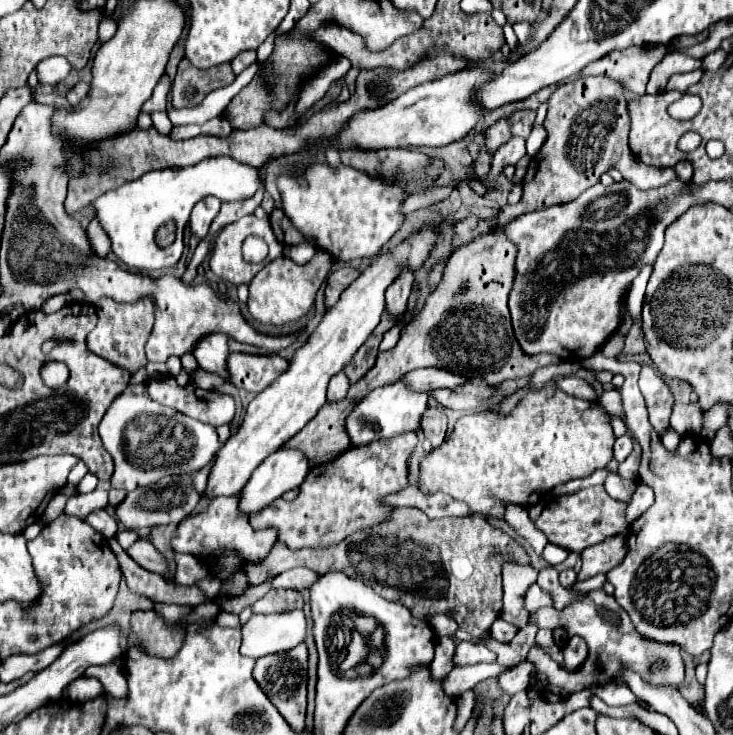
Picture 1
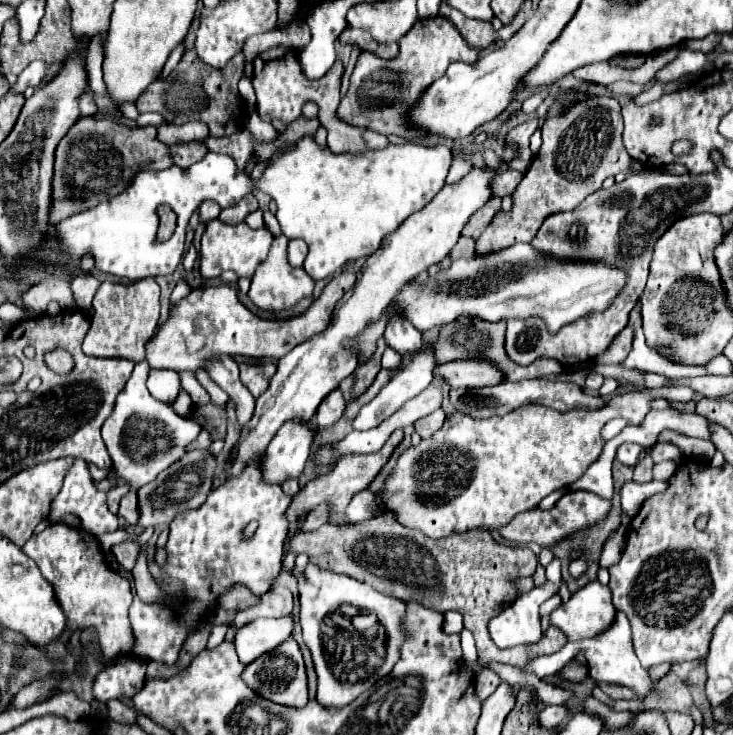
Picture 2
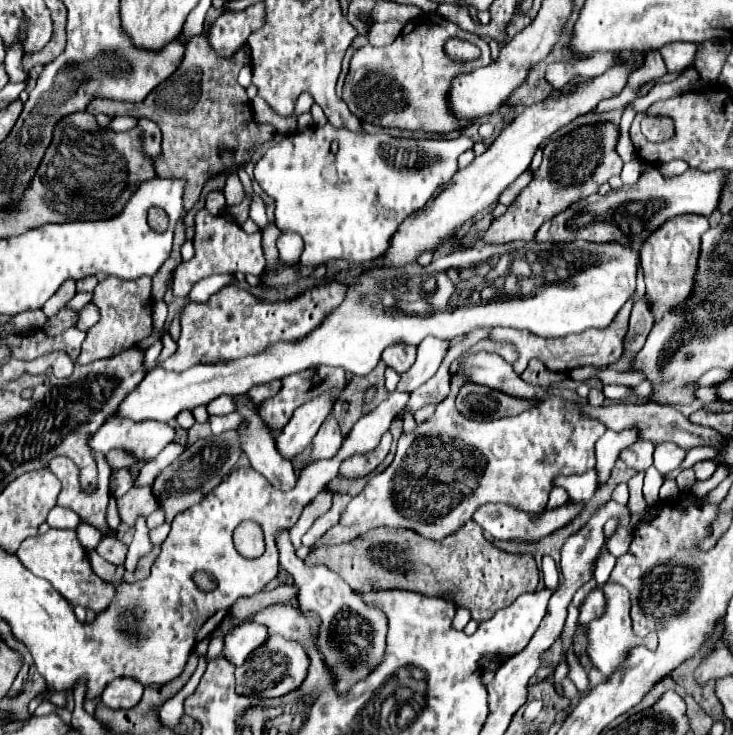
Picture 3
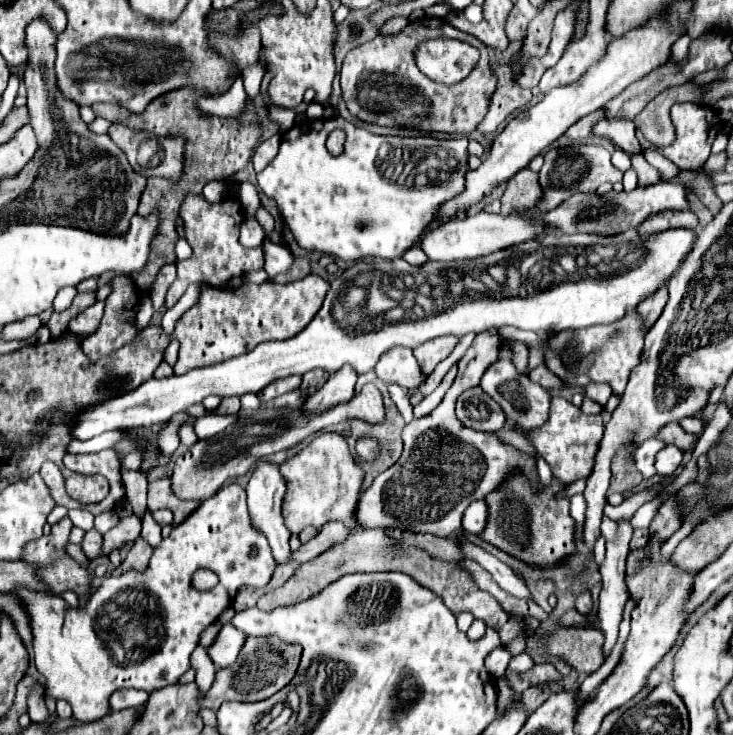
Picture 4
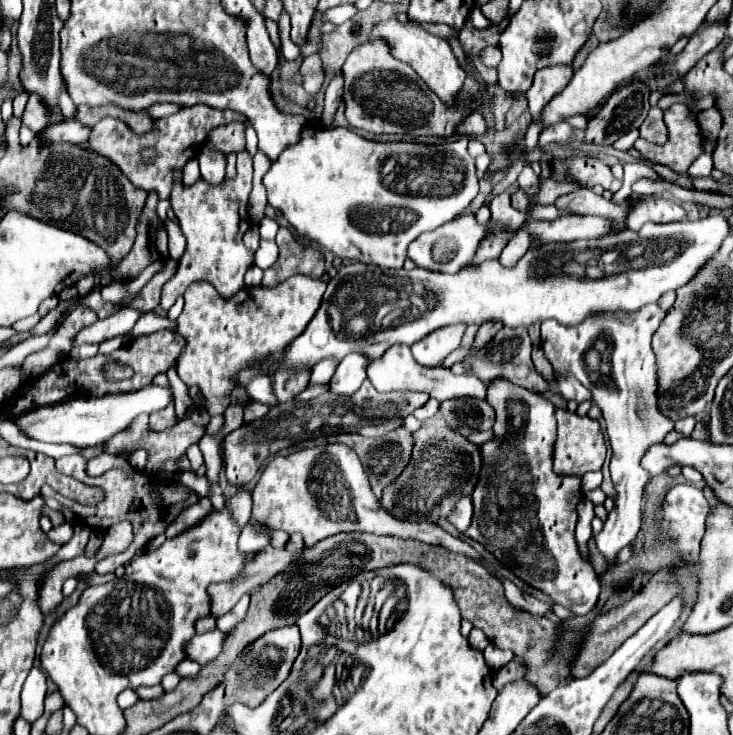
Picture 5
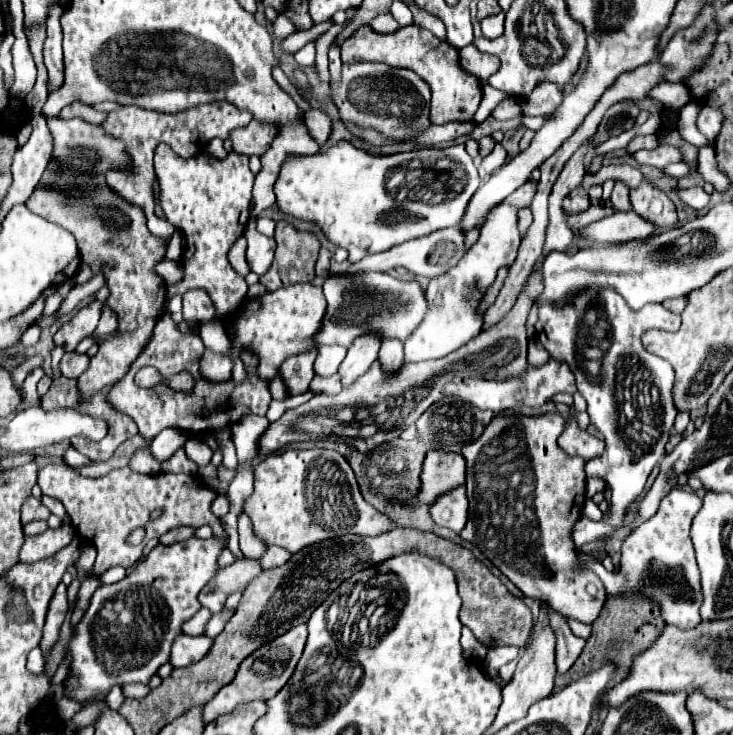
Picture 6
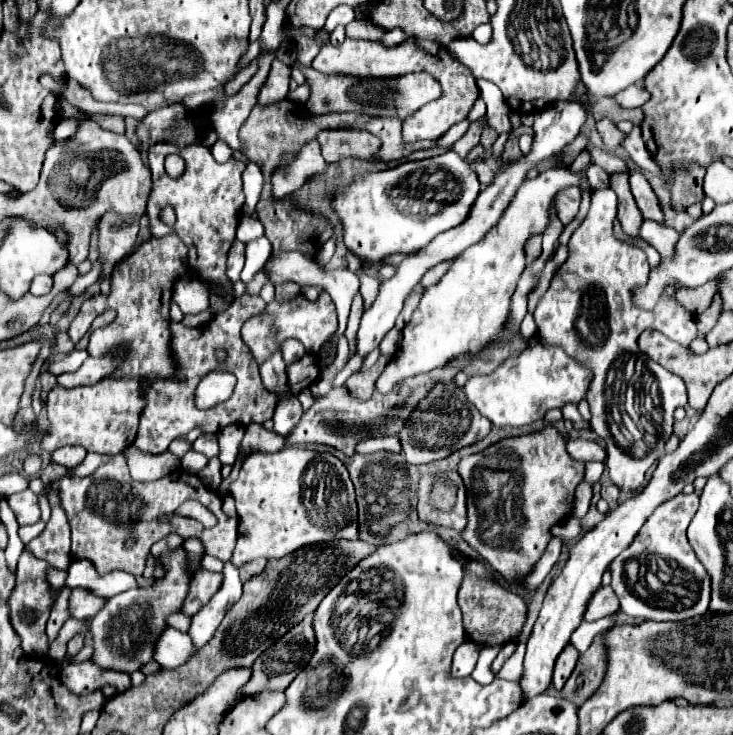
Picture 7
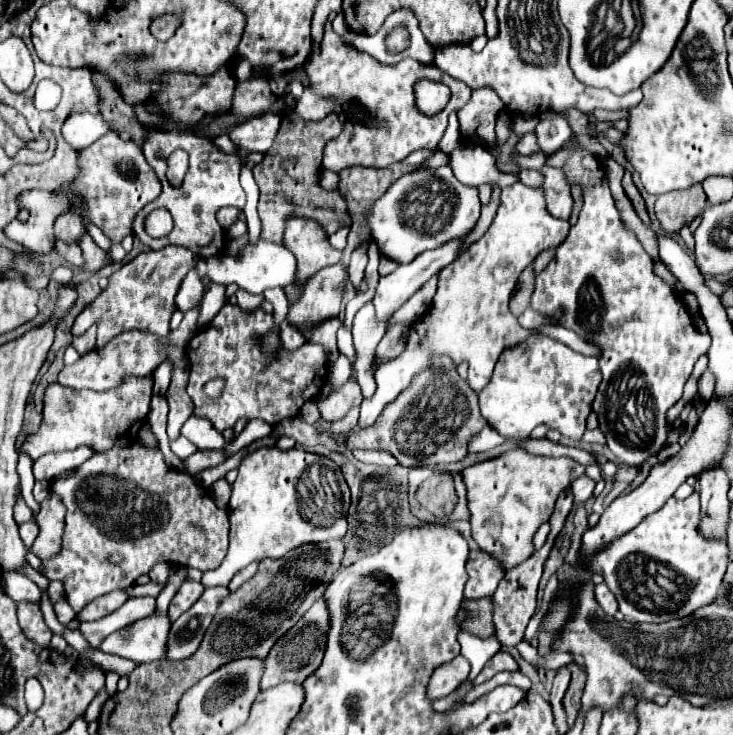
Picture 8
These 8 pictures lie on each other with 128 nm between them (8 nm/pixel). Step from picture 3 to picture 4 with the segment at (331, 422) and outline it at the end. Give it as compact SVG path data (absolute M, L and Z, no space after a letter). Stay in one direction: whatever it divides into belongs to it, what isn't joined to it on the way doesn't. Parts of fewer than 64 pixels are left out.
M328 432L320 438L314 438L304 450L280 464L280 474L286 480L282 516L292 534L300 534L306 526L322 528L330 520L338 520L346 528L356 526L356 508L366 474L340 434Z

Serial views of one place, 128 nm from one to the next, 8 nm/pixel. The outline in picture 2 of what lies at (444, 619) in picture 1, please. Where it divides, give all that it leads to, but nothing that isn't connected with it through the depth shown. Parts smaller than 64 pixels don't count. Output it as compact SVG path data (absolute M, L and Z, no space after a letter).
M446 612L444 618L446 618L446 622L444 622L444 630L446 630L448 634L452 634L452 632L460 632L460 630L462 630L462 616L460 616L458 612Z

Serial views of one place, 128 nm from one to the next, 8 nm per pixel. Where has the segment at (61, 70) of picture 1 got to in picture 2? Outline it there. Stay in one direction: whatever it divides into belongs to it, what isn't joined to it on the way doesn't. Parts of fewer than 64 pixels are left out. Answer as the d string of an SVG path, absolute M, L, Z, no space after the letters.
M42 60L32 62L32 64L18 76L16 84L10 86L10 90L16 92L16 94L22 94L28 86L38 88L38 86L44 82L44 70L46 70L46 68L48 68L48 64L44 64Z

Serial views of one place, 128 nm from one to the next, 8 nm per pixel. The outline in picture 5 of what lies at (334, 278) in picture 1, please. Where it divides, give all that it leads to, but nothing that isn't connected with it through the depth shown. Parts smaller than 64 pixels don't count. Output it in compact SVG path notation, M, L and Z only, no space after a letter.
M292 276L274 288L242 288L232 300L224 300L212 284L192 284L184 294L184 310L178 318L178 334L186 338L186 348L178 360L178 376L184 384L196 386L204 396L206 412L216 418L230 406L230 394L236 388L236 376L244 368L260 366L264 360L280 360L284 346L304 332L316 310L320 308L326 282L308 276Z

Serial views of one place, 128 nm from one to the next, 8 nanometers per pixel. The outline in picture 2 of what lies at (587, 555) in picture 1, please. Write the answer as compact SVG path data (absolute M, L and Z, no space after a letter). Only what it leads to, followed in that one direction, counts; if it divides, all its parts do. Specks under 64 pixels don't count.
M620 526L606 542L604 548L600 552L600 566L610 568L612 564L616 564L624 552L624 540L626 540L626 526Z

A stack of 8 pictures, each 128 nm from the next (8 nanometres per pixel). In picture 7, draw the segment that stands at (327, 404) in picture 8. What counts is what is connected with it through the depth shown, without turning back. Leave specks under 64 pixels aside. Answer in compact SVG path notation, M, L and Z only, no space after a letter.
M380 356L380 360L370 370L366 370L358 376L350 376L346 380L346 388L352 392L352 396L356 396L358 400L368 400L374 394L374 382L386 364L388 364L388 358Z

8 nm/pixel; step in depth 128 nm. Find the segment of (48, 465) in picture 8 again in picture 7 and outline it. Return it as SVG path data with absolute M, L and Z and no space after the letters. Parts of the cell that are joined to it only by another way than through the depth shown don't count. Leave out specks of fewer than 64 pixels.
M64 446L60 450L54 450L52 456L50 456L50 462L56 462L60 466L66 466L66 468L72 468L76 464L80 464L86 456L86 450L80 448L80 446Z

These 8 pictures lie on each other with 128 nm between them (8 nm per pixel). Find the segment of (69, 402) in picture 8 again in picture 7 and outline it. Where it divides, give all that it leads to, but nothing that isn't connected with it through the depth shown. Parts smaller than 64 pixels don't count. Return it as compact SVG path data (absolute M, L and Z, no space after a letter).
M110 376L94 386L54 386L48 394L46 408L50 426L44 430L42 436L42 450L54 452L62 446L82 446L88 452L114 456L124 452L136 438L140 412L144 408L142 380Z

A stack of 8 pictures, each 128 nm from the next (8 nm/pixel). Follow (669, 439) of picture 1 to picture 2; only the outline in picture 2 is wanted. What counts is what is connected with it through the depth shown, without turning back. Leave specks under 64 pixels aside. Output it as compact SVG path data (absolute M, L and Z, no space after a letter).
M664 462L664 464L654 464L654 480L666 482L676 470L676 462Z

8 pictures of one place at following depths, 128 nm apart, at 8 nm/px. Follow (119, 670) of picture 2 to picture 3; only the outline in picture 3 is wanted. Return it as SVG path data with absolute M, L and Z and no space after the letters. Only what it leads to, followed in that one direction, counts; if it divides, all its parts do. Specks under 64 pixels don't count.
M118 678L112 684L108 684L108 688L102 694L102 704L118 710L118 708L132 708L140 702L142 698L142 684L132 680L132 678Z

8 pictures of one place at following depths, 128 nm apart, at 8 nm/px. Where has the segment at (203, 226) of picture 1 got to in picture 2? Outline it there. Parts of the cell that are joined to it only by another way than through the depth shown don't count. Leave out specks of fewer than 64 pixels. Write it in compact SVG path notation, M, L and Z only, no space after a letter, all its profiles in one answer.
M204 200L204 204L200 204L200 220L206 224L210 218L218 218L220 210L222 208L214 200Z

